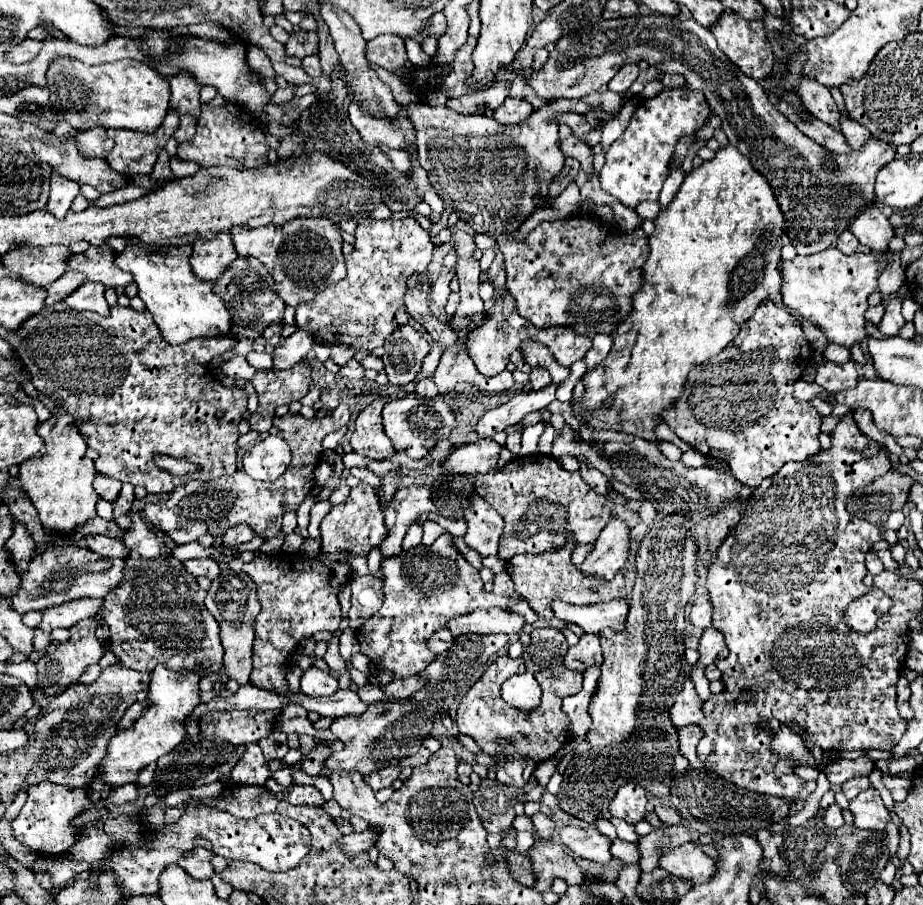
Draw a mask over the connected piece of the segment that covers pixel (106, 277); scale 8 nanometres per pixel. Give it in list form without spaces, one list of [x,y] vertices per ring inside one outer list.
[[[89,246],[83,254],[71,254],[67,268],[85,276],[85,280],[101,282],[103,286],[127,286],[133,282],[133,276],[119,270],[115,264],[115,252],[109,246]]]

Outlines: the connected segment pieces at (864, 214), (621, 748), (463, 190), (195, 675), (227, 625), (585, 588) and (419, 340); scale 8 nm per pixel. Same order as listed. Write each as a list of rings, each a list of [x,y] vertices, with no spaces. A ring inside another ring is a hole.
[[[867,204],[865,208],[861,208],[857,212],[857,216],[851,218],[849,230],[857,236],[857,240],[861,244],[867,244],[875,254],[885,252],[891,236],[893,236],[893,228],[889,224],[889,220],[881,214],[881,210],[877,208],[877,204]]]
[[[659,514],[651,526],[651,530],[641,540],[635,552],[635,568],[637,578],[633,586],[633,596],[629,602],[629,616],[625,630],[613,632],[605,630],[601,636],[603,648],[603,664],[601,678],[597,690],[591,698],[589,714],[591,728],[585,736],[587,752],[575,754],[563,772],[563,786],[559,792],[561,808],[581,820],[593,822],[597,818],[611,818],[609,802],[615,796],[617,788],[635,782],[643,786],[647,792],[659,798],[667,798],[671,794],[671,782],[677,774],[687,770],[687,758],[679,752],[679,734],[671,722],[671,706],[675,704],[675,696],[683,690],[683,680],[687,678],[689,664],[685,660],[685,608],[695,596],[697,576],[697,542],[691,536],[691,526],[687,526],[687,516],[683,514]]]
[[[611,90],[607,92],[593,92],[585,98],[557,98],[535,110],[527,120],[515,124],[515,126],[499,126],[495,118],[481,116],[481,114],[457,114],[449,110],[447,106],[429,106],[425,102],[411,102],[405,106],[407,118],[415,128],[415,144],[419,150],[419,164],[429,172],[429,180],[433,190],[439,194],[439,198],[445,202],[445,206],[451,206],[455,212],[459,212],[461,220],[465,220],[475,232],[487,234],[487,236],[499,236],[499,234],[513,234],[521,222],[539,206],[533,202],[533,194],[547,192],[547,184],[553,176],[557,176],[563,168],[563,152],[559,148],[559,136],[553,136],[557,132],[559,122],[557,116],[563,112],[575,112],[575,114],[587,114],[591,110],[603,110],[607,114],[619,114],[619,110],[625,106],[625,102],[633,100],[633,96],[615,94]]]
[[[199,662],[193,670],[181,670],[181,672],[175,672],[167,668],[165,664],[157,664],[151,672],[151,680],[147,688],[149,708],[143,710],[141,718],[129,730],[123,730],[113,736],[113,740],[109,742],[107,760],[103,760],[103,764],[99,766],[97,778],[101,778],[103,782],[111,786],[123,786],[127,782],[135,782],[139,770],[143,770],[147,764],[165,756],[179,742],[183,742],[187,734],[185,720],[191,716],[191,712],[201,702],[199,682],[205,676],[209,674],[203,672],[203,662]]]
[[[229,566],[221,570],[221,574],[211,582],[205,598],[207,610],[221,626],[221,642],[225,648],[225,670],[227,676],[237,680],[239,684],[249,684],[251,674],[251,648],[253,648],[253,626],[255,618],[261,610],[257,600],[257,584],[243,572],[233,572]]]
[[[567,540],[567,544],[561,550],[549,550],[549,552],[541,552],[541,554],[519,554],[519,556],[509,558],[505,564],[507,574],[515,582],[517,594],[521,594],[529,602],[529,606],[539,614],[539,618],[543,618],[543,620],[553,620],[553,610],[551,610],[553,600],[563,600],[567,604],[587,606],[587,604],[609,602],[613,598],[627,596],[627,592],[623,590],[625,588],[623,574],[617,574],[611,582],[601,578],[601,576],[583,574],[571,562],[573,548],[575,548],[575,542]]]
[[[399,326],[383,344],[383,364],[391,384],[407,384],[421,370],[423,356],[429,352],[429,342],[413,326]]]

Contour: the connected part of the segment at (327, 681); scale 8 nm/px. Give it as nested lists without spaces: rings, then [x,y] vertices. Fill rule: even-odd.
[[[311,666],[301,676],[301,692],[307,696],[331,696],[337,692],[337,678],[325,670]]]

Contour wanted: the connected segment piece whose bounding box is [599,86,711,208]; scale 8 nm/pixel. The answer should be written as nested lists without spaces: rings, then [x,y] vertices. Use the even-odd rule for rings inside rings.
[[[687,86],[665,88],[655,98],[641,100],[625,134],[611,144],[611,150],[605,156],[605,166],[599,172],[601,188],[629,208],[635,208],[641,200],[657,200],[663,182],[669,176],[669,164],[677,140],[683,134],[695,134],[709,114],[711,110],[703,92]]]

